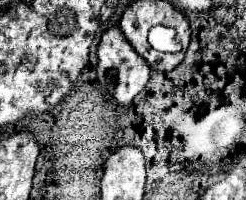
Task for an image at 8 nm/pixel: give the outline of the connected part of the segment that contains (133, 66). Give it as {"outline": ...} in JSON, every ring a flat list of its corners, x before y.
{"outline":[[118,26,106,30,100,38,100,44,98,44,98,66,96,66,96,76,98,76,98,82,102,86,108,86,108,94,116,100,118,106,130,106,132,100,144,90,144,86,148,84,150,80,150,68,148,64,144,62,144,58,140,58,132,46,128,44,128,40,124,38,122,30]]}

